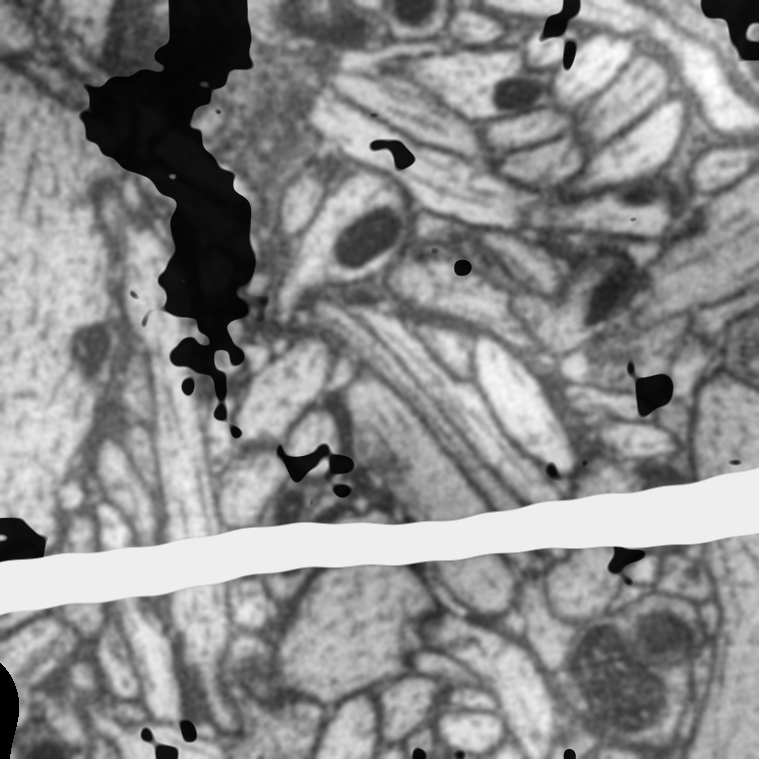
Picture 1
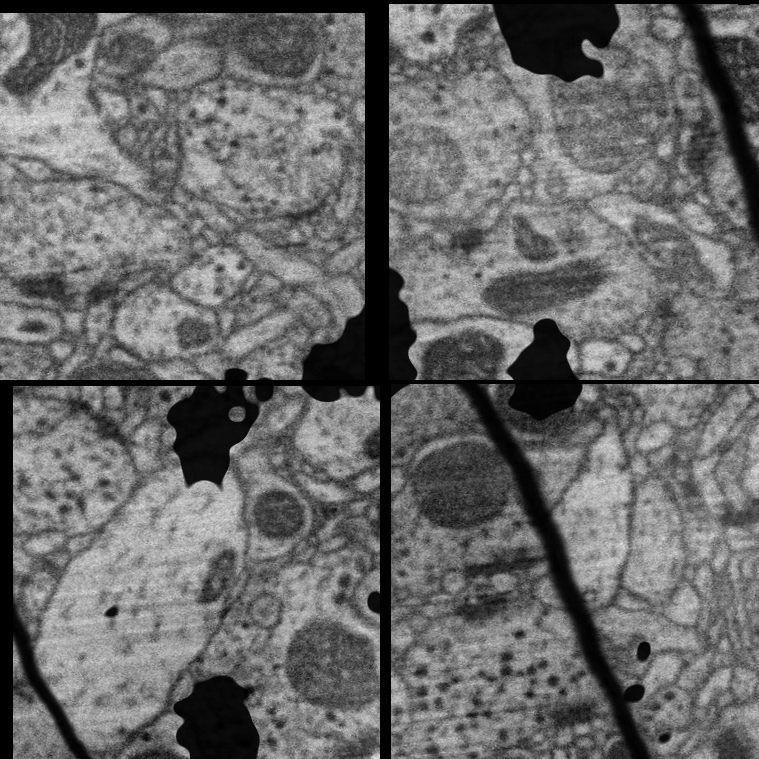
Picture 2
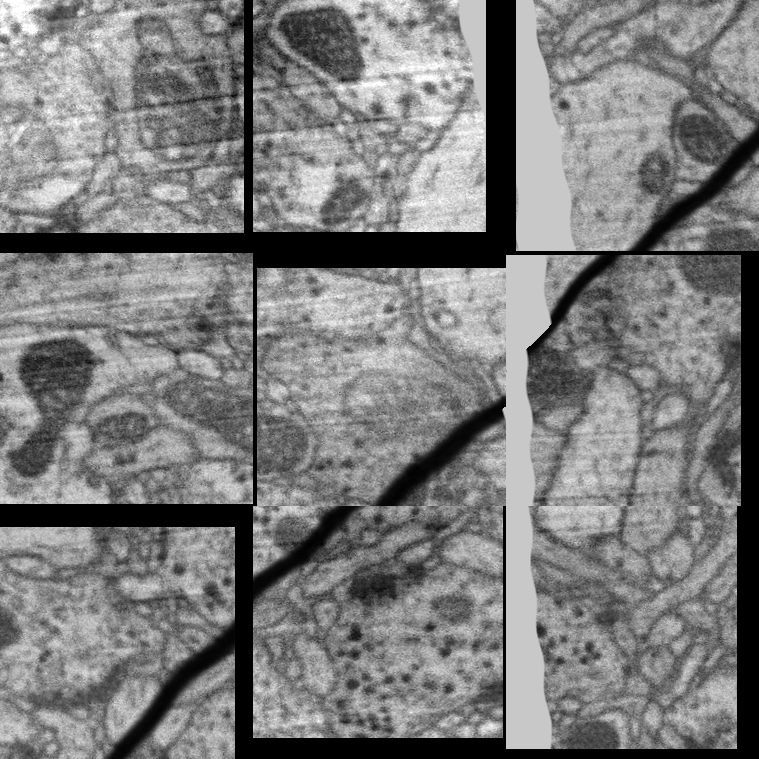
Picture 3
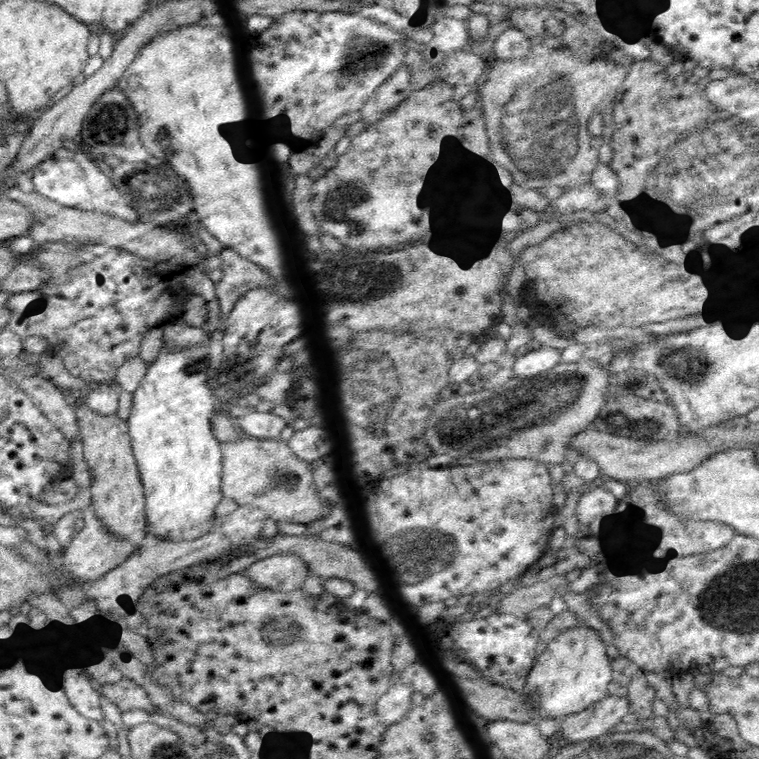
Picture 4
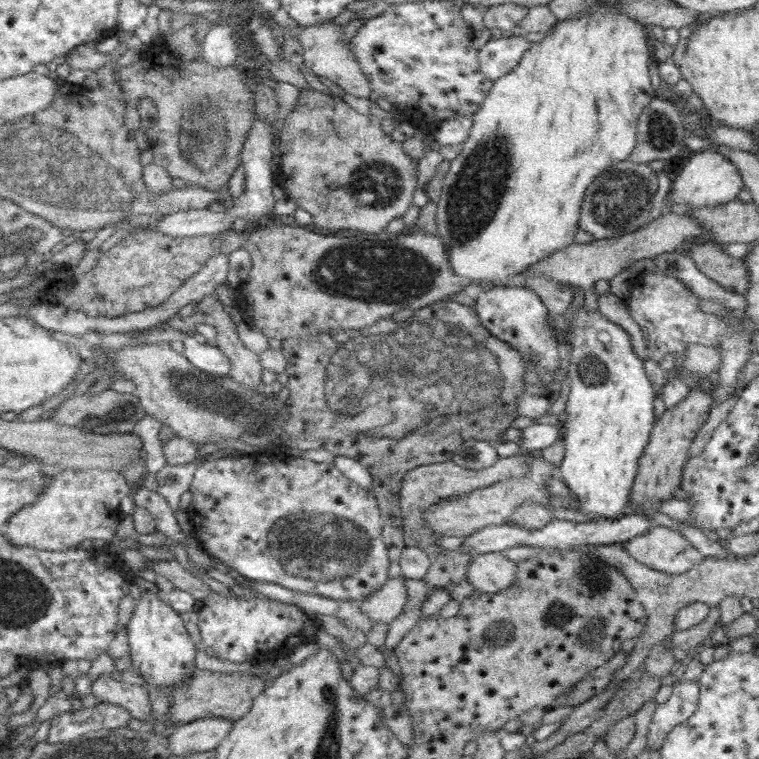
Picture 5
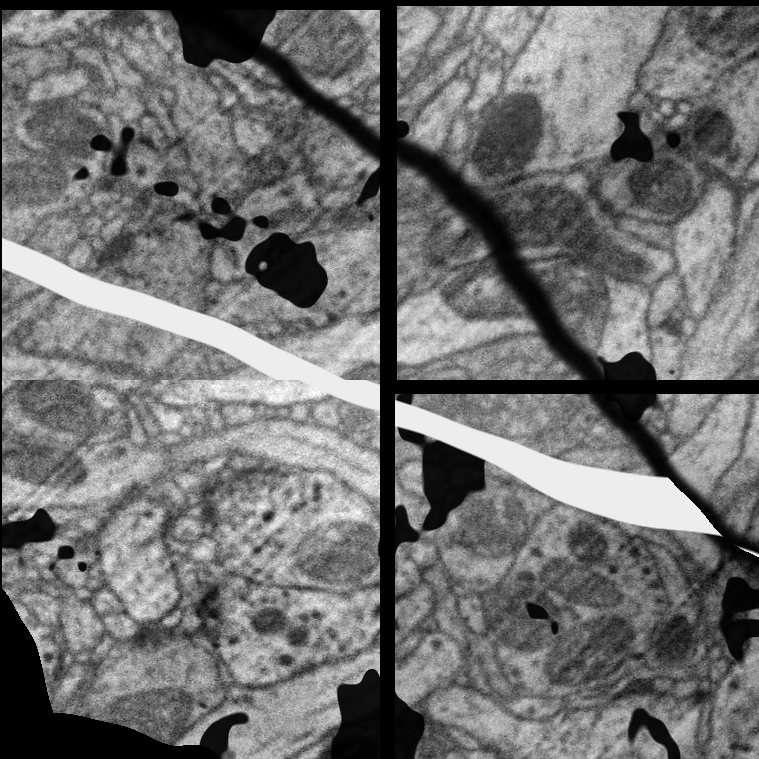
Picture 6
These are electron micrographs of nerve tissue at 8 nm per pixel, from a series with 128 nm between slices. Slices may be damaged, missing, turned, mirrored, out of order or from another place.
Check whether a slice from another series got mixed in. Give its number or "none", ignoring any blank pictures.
1

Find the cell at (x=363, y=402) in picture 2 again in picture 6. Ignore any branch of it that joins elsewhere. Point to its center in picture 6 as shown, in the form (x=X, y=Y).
(x=729, y=127)

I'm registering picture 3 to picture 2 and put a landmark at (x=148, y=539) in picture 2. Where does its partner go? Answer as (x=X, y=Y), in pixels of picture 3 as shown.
(x=576, y=156)

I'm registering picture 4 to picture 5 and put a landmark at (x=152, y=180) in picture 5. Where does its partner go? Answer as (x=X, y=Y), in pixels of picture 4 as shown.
(x=595, y=184)

